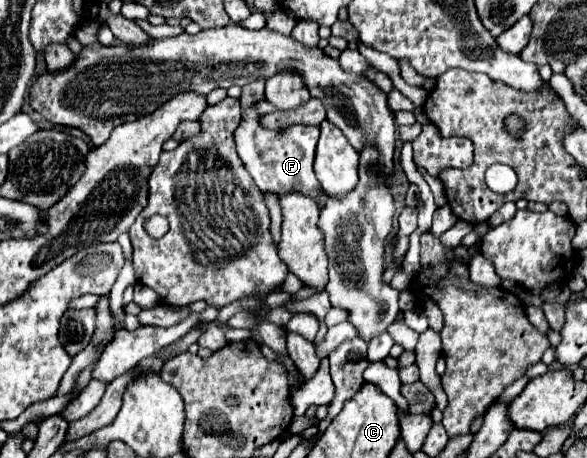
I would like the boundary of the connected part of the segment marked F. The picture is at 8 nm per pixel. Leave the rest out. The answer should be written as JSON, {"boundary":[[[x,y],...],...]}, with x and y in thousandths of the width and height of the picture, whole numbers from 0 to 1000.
{"boundary":[[[428,231],[414,245],[407,279],[400,284],[400,314],[407,345],[414,349],[417,367],[424,371],[428,389],[441,406],[441,415],[451,424],[492,424],[509,419],[516,428],[526,428],[540,437],[543,428],[557,428],[557,419],[547,410],[537,376],[533,376],[533,349],[537,349],[537,319],[543,306],[543,279],[540,275],[492,275],[479,284],[458,284],[445,275],[445,249]]]}

